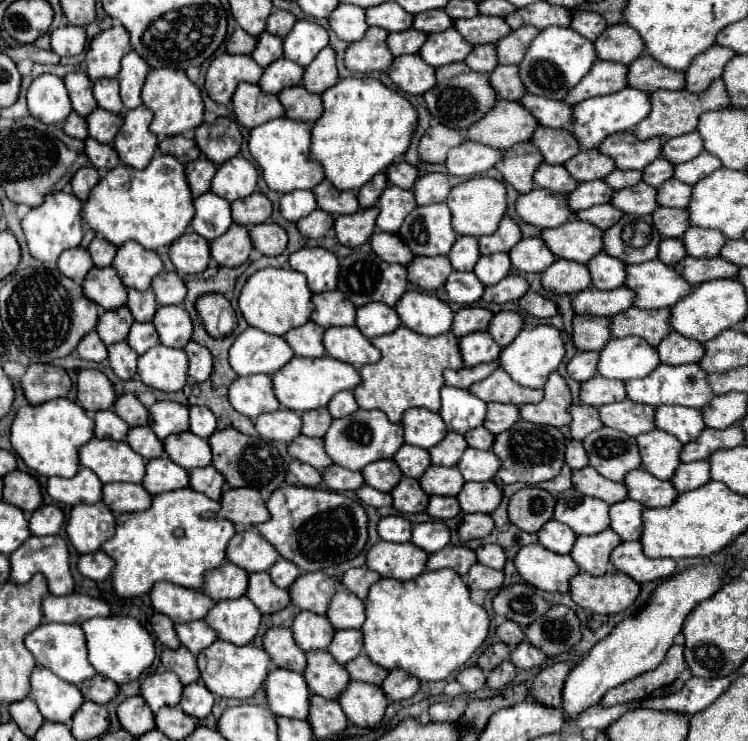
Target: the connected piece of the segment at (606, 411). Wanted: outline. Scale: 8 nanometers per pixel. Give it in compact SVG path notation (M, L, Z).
M622 400L622 402L614 402L614 404L604 404L598 408L600 410L600 418L604 422L604 426L614 428L614 430L622 430L628 436L638 436L644 432L650 432L656 428L654 424L654 406L648 404L638 404L632 400Z

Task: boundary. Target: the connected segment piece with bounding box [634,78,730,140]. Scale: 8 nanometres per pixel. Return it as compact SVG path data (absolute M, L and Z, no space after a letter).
M718 78L716 82L712 82L712 86L700 94L692 94L692 92L686 92L686 90L658 90L654 92L652 96L652 110L648 114L648 118L644 118L634 134L640 138L640 140L648 140L648 138L674 138L674 136L680 136L680 134L688 134L688 132L694 132L696 126L698 126L698 118L700 114L704 112L710 112L710 110L722 110L722 108L728 108L730 106L730 96L726 92L726 86L724 86L724 80Z

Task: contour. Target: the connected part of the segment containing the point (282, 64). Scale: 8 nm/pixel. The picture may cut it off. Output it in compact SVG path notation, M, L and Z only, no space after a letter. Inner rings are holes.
M280 58L280 60L272 62L264 70L264 76L260 78L258 84L262 86L264 92L278 94L284 88L298 86L302 82L302 76L304 76L304 68L302 66L298 66L296 62L292 62L288 58Z

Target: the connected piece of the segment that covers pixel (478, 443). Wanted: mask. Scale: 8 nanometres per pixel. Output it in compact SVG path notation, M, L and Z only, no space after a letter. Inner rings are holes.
M478 426L476 430L470 430L466 434L466 442L478 450L490 450L494 444L494 434L488 432L484 426Z

